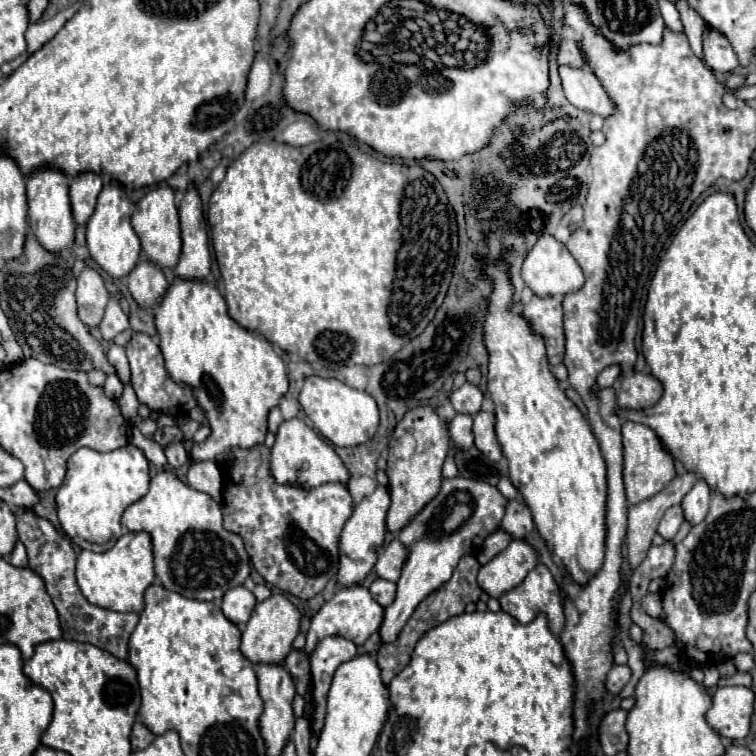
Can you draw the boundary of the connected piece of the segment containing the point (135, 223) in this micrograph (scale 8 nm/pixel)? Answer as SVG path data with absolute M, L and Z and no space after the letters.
M160 185L150 189L138 203L132 215L132 227L140 237L144 255L154 263L160 263L162 269L174 267L180 257L180 223L178 223L178 207L174 201L174 191L168 185Z

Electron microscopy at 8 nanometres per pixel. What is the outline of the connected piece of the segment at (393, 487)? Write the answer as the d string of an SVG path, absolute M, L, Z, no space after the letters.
M424 405L410 409L398 423L390 447L388 447L388 489L390 489L390 509L386 515L386 529L398 533L404 529L422 509L430 503L442 485L442 465L450 449L450 435L446 423L434 413L432 407Z

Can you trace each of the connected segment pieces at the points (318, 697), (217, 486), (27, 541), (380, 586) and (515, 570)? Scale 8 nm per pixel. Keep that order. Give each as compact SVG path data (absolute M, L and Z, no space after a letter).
M332 635L322 639L314 653L310 655L310 665L312 665L312 715L310 715L310 727L316 735L320 735L322 725L324 725L324 715L326 715L326 697L328 689L332 683L332 675L336 667L352 657L356 657L358 649L352 641Z
M192 461L188 469L188 485L222 501L222 471L214 461Z
M20 507L16 517L18 517L18 537L28 551L28 565L46 583L46 591L52 597L52 603L54 603L60 623L62 623L64 639L92 643L92 645L116 655L118 659L126 659L128 657L128 639L138 623L138 613L118 613L118 611L96 607L96 605L88 603L76 585L76 577L74 577L76 553L74 553L70 537L66 537L62 531L58 531L48 519L38 517L32 509Z
M376 579L370 585L370 593L382 607L388 607L396 597L396 583L386 581L386 579Z
M512 539L502 553L498 553L492 561L482 565L478 573L478 583L490 597L500 597L502 593L520 585L528 571L532 571L534 567L534 547L524 539Z

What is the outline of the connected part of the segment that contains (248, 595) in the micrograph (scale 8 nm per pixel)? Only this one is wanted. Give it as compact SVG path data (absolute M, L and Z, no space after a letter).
M244 585L228 589L224 593L224 599L222 599L222 611L224 611L224 615L232 623L236 623L236 625L242 625L242 623L248 621L248 615L252 613L254 605L256 605L256 597Z

